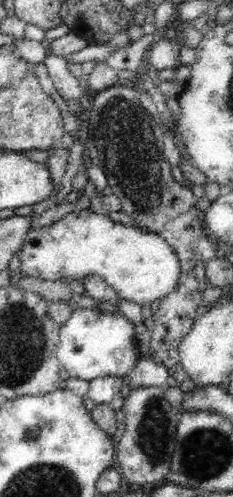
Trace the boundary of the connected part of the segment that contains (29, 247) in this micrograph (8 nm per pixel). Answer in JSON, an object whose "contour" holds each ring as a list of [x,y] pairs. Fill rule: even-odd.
{"contour":[[[87,208],[78,212],[68,212],[56,223],[44,227],[31,227],[27,231],[20,251],[19,276],[30,276],[41,280],[77,280],[77,282],[82,282],[81,278],[85,276],[98,276],[116,290],[120,298],[131,300],[140,306],[152,303],[158,298],[163,300],[170,292],[173,292],[181,272],[175,251],[162,236],[115,222],[107,215],[98,214]]]}

